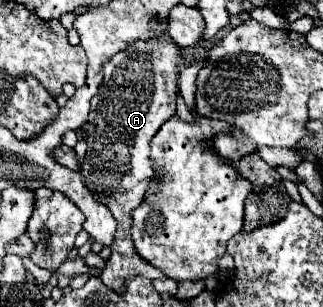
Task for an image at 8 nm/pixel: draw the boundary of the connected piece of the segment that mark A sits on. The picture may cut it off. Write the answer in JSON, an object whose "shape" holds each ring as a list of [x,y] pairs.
{"shape":[[[168,34],[154,38],[154,42],[134,42],[130,50],[116,54],[104,66],[104,80],[98,94],[92,98],[92,110],[86,128],[88,152],[80,166],[84,184],[104,206],[110,208],[118,222],[112,256],[102,272],[102,282],[112,290],[122,290],[124,280],[130,276],[146,278],[166,278],[158,268],[146,264],[138,258],[132,244],[130,226],[132,210],[142,202],[146,188],[154,178],[154,168],[150,166],[150,140],[166,122],[166,118],[176,114],[176,78],[178,68],[184,62],[182,50],[174,46]]]}

